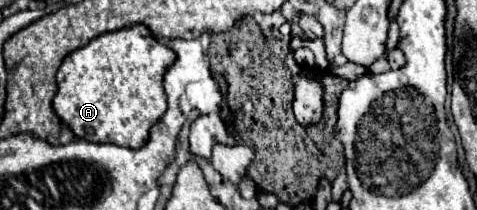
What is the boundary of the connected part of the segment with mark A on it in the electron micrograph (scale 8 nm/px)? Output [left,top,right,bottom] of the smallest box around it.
[54,24,176,148]

